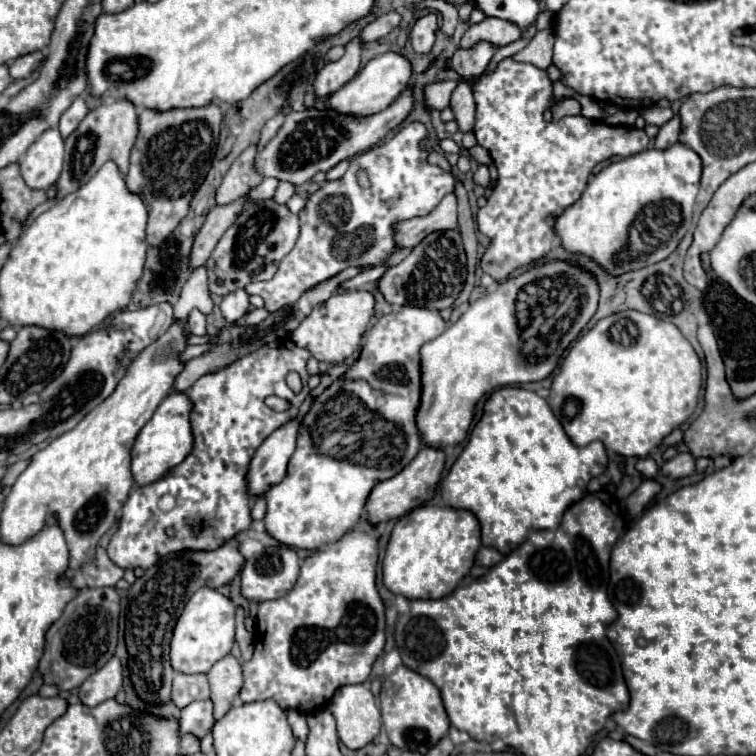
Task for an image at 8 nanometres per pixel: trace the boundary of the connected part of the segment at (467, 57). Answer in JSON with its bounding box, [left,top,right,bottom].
[452,42,650,282]

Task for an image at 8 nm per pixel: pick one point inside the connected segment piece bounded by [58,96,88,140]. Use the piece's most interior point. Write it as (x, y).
(75, 114)

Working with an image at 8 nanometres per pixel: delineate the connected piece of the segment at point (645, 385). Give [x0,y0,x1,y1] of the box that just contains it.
[550,310,702,458]

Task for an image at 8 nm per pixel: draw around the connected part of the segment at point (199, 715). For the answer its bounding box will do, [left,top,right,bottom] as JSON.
[180,700,214,738]

